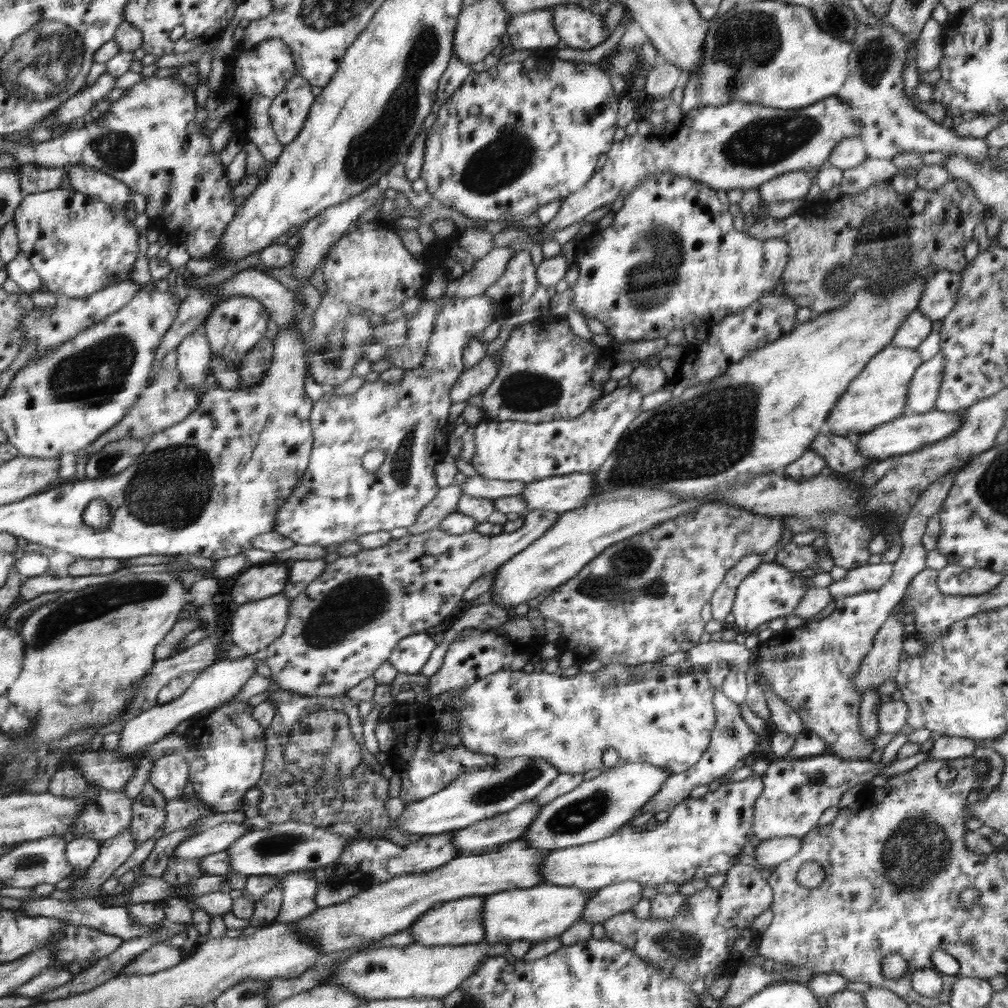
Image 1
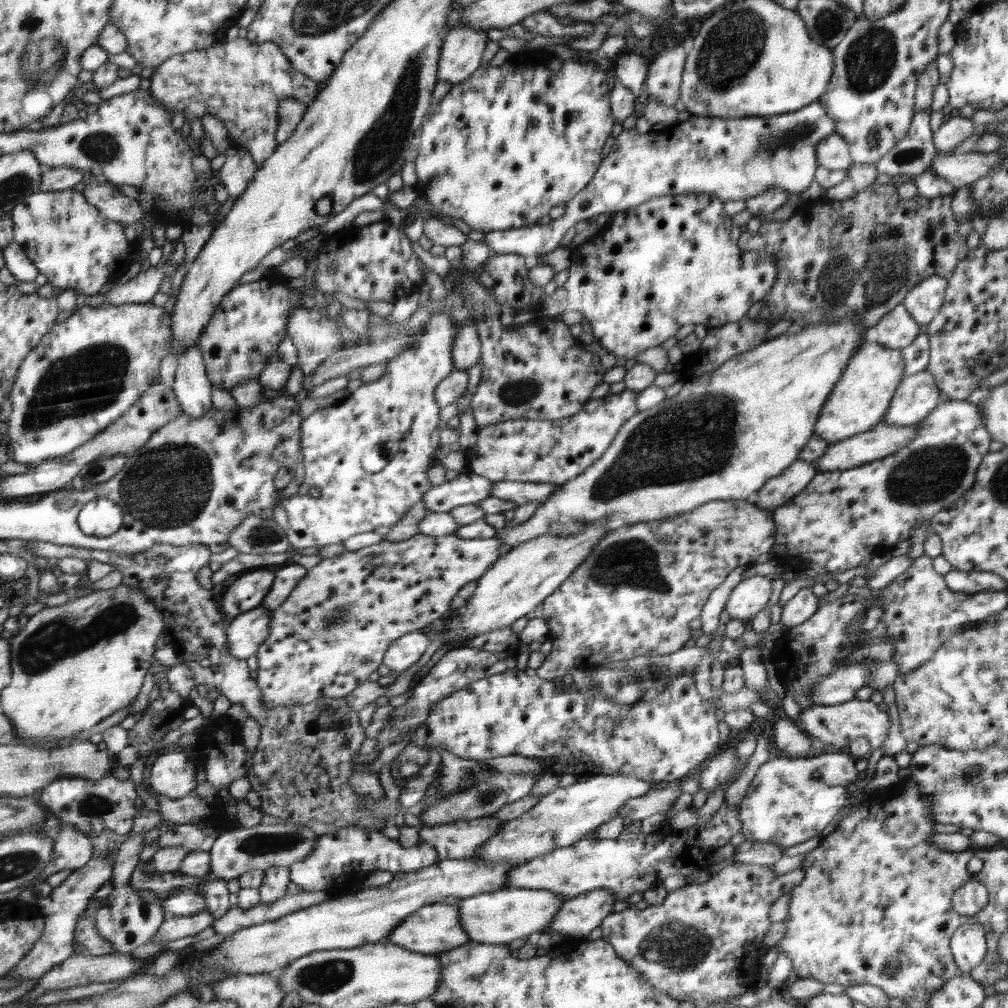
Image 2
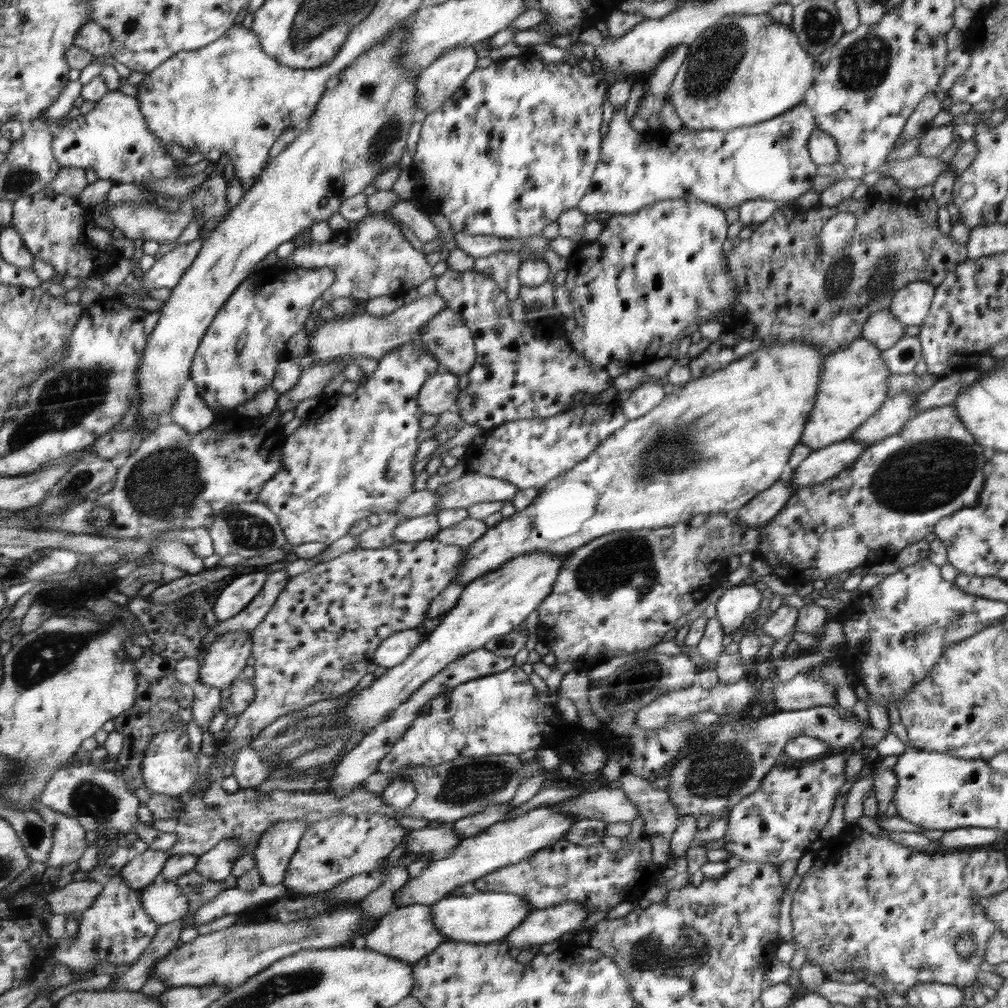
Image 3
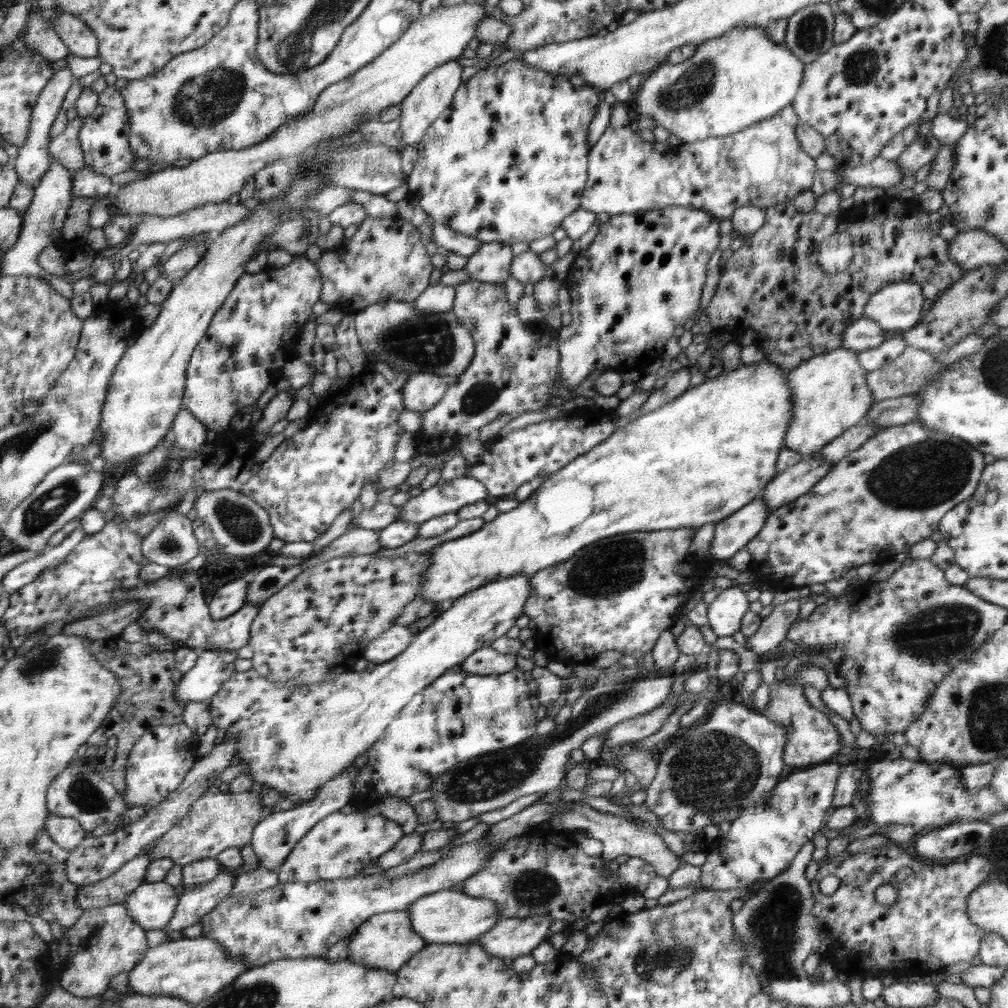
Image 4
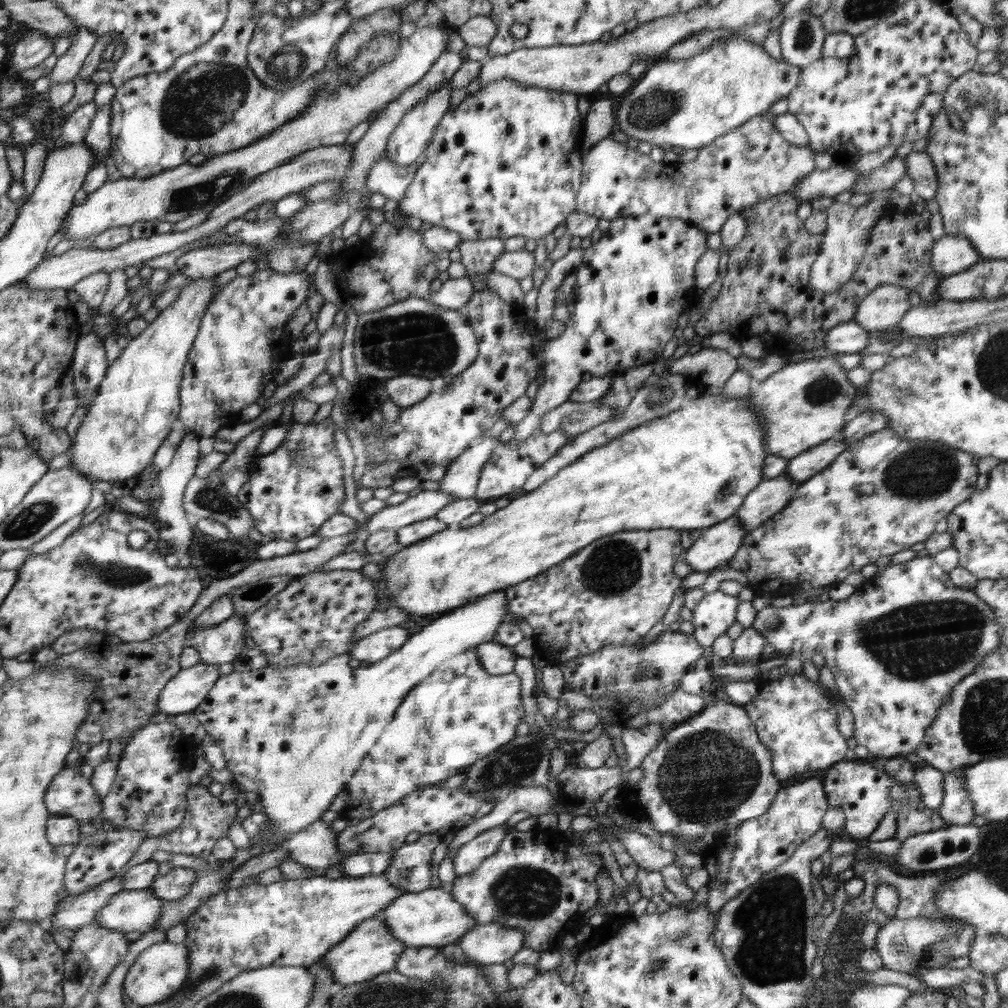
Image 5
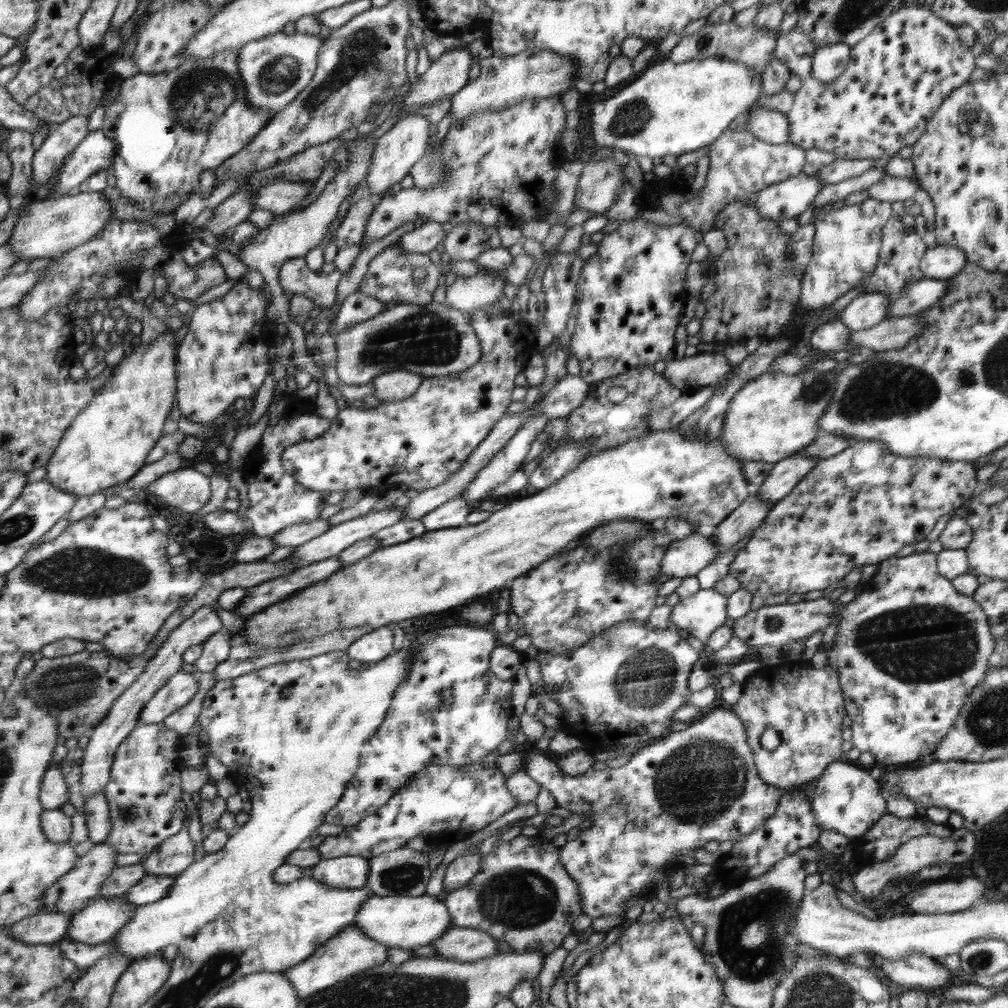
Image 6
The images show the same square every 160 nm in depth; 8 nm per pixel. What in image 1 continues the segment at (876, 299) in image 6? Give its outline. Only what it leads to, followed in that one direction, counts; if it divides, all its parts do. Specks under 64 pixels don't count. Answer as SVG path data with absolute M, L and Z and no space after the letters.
M938 271L927 280L917 311L932 321L942 320L955 305L961 272Z

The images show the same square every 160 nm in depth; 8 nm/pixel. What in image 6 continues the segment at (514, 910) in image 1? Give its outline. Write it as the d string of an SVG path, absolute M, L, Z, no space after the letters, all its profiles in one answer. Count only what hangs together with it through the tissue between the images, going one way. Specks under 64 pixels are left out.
M372 893L358 910L354 925L371 936L378 943L404 949L414 950L426 946L440 938L445 930L454 927L451 924L451 913L443 902L443 896L378 896Z

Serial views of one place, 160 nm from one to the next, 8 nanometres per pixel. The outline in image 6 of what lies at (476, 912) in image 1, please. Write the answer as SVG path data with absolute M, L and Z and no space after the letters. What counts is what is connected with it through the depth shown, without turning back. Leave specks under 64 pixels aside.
M352 924L344 927L338 935L328 940L310 959L303 960L302 963L295 964L294 967L287 968L282 973L294 984L299 998L306 998L325 988L334 987L336 983L343 982L349 976L354 976L358 972L377 967L384 961L388 961L390 951L390 946L378 943L371 936L364 934L361 928Z

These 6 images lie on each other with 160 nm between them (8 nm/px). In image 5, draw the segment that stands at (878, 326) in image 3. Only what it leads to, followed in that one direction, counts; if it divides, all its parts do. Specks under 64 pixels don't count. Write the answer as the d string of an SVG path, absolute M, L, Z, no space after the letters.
M854 319L846 323L839 323L835 328L830 328L824 337L824 347L828 354L854 354L861 352L869 344L870 331Z

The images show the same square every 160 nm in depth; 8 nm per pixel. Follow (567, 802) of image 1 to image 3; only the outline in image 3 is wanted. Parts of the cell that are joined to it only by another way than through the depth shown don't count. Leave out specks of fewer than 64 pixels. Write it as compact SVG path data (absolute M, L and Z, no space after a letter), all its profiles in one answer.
M558 804L534 808L516 818L494 824L486 828L480 835L462 840L462 844L450 856L442 860L430 860L428 868L424 868L418 876L410 880L393 893L393 904L397 906L410 906L414 904L433 905L457 887L468 882L482 879L484 876L528 859L538 851L556 844L560 838L566 838L568 830L578 822L578 817L566 815L560 811Z

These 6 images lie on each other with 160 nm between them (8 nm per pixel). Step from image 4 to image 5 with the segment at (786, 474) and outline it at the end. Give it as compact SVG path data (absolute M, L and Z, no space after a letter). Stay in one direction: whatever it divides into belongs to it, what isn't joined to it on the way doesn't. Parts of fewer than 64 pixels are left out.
M782 474L769 480L763 480L753 488L735 512L745 532L752 532L764 524L771 516L783 509L791 499L792 493L802 483Z

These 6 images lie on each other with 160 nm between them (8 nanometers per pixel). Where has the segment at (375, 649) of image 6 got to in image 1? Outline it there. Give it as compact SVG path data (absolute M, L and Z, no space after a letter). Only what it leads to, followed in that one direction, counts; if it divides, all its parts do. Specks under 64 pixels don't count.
M425 632L407 636L392 651L387 660L398 672L416 674L426 664L436 646L434 639Z

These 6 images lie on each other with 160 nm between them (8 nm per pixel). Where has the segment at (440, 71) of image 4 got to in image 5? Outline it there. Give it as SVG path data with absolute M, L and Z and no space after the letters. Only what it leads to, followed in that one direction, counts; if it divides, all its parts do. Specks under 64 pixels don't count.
M451 80L443 82L439 86L439 90L431 92L431 95L424 102L417 104L413 110L403 115L403 120L401 120L399 127L395 128L395 132L392 132L391 138L387 140L385 151L387 160L398 165L412 164L428 147L427 144L432 139L432 136L435 135L435 129L439 127L440 119L449 110L450 95L452 94L450 83Z

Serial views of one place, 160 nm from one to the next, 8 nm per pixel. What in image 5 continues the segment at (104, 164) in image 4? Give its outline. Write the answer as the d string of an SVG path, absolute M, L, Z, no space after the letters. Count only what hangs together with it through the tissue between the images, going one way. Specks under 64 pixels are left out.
M110 105L100 107L99 111L94 115L88 133L84 137L86 143L95 154L97 158L96 164L104 164L106 156L110 154L110 121L111 110Z

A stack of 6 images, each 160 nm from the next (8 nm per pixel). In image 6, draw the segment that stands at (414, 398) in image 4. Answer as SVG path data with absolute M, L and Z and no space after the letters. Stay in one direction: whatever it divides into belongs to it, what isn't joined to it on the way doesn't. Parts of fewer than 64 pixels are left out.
M396 371L376 376L369 383L374 387L374 396L385 403L406 400L419 391L424 378L412 372Z

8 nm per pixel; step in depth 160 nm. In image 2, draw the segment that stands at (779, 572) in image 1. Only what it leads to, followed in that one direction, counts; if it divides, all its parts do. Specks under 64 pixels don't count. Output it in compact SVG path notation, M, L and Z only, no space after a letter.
M759 574L740 581L732 589L724 610L732 619L738 618L749 628L752 618L764 610L770 600L771 582L772 575L760 576Z

